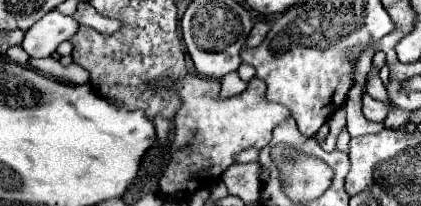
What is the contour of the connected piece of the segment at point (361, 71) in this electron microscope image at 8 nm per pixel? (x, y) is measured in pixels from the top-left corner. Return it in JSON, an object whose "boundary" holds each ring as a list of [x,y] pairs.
{"boundary":[[[369,48],[369,50],[367,50],[367,52],[363,52],[363,54],[361,54],[361,58],[357,60],[357,64],[355,64],[355,84],[365,84],[367,72],[369,72],[369,69],[371,68],[371,59],[374,54],[375,52]]]}

